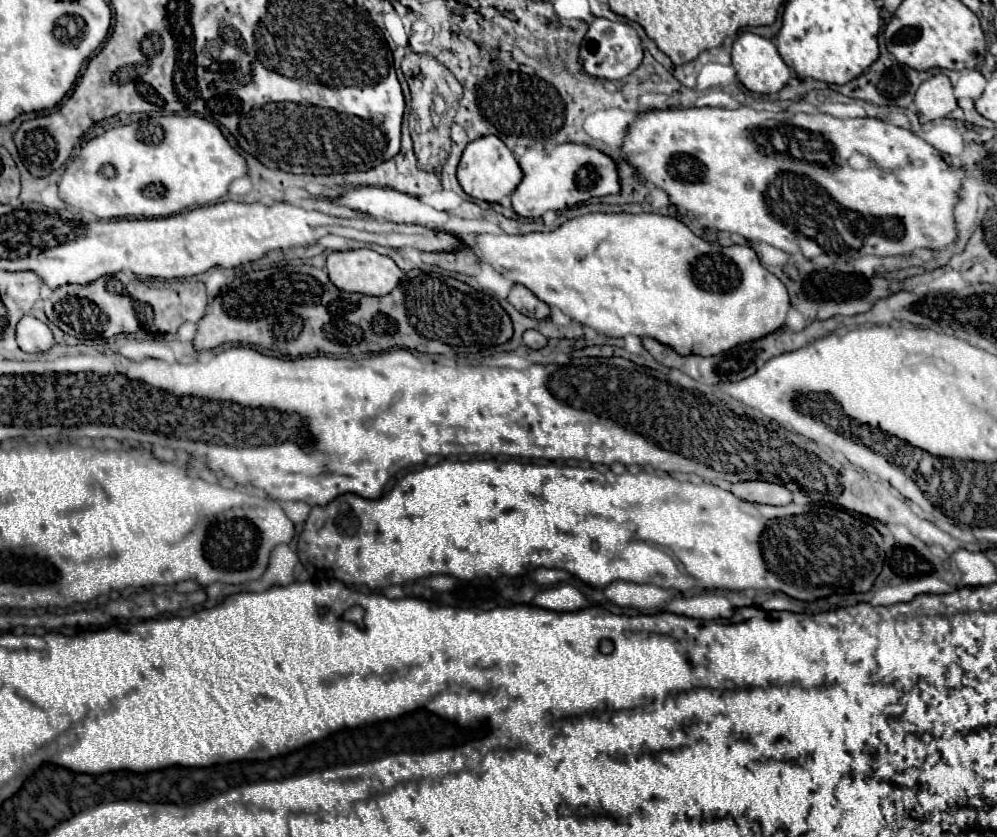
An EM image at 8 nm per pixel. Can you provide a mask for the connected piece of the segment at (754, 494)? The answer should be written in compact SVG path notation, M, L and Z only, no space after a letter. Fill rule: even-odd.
M765 481L735 483L731 487L731 493L737 495L739 499L765 503L765 505L787 505L793 501L793 493L787 487L781 487L777 483L765 483Z

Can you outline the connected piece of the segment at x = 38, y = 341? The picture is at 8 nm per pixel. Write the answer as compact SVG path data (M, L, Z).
M25 315L17 323L17 343L25 353L47 351L53 345L53 333L43 321L35 319L33 315Z

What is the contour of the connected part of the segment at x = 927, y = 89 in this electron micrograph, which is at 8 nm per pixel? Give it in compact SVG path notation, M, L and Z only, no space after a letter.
M943 73L933 75L925 83L921 83L921 87L915 93L915 109L921 123L943 119L955 107L957 99L953 95L953 85Z

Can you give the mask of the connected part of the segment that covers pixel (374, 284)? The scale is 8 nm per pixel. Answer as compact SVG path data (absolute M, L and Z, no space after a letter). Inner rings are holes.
M347 249L335 251L327 257L327 271L331 283L347 293L365 293L365 295L387 295L406 279L406 274L395 265L391 257L379 255L373 249Z

